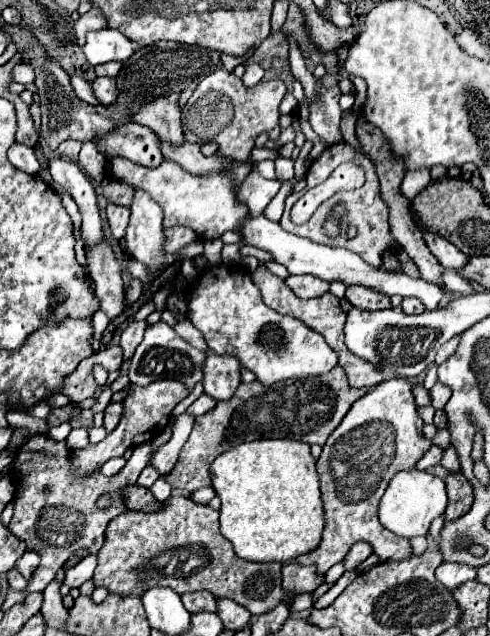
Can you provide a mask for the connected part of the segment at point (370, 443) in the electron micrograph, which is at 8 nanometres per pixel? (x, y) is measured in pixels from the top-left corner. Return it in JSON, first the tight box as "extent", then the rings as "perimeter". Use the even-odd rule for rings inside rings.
{"extent":[296,379,432,575],"perimeter":[[[388,379],[370,389],[340,423],[340,429],[328,437],[324,451],[316,463],[320,475],[320,489],[324,497],[326,529],[322,545],[296,561],[300,565],[316,565],[316,573],[324,575],[332,565],[342,563],[350,547],[358,541],[366,541],[374,547],[380,561],[402,561],[412,555],[408,539],[384,529],[378,521],[378,503],[388,487],[388,481],[398,471],[416,469],[416,463],[432,447],[422,435],[424,421],[418,415],[418,407],[412,395],[412,383],[406,379]]]}

